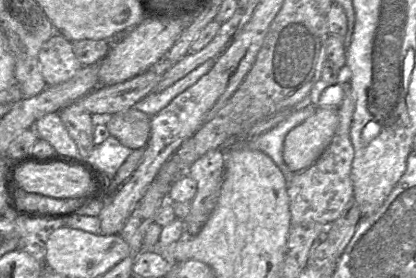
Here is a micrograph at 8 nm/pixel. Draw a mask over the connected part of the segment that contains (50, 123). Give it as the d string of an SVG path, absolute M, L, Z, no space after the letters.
M50 112L38 119L33 129L39 139L49 142L60 154L79 157L77 144L70 136L58 112Z

